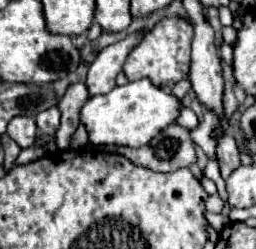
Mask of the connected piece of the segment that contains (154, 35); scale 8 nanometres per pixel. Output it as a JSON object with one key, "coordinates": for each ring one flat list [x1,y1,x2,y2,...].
{"coordinates":[[164,18,160,20,142,42,128,54,124,64,124,74,128,80,150,78,154,86,170,90,176,82,188,78,190,72,190,44,192,44,192,26,182,18]]}

